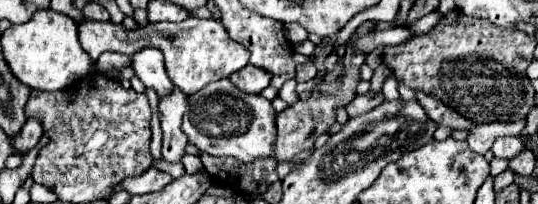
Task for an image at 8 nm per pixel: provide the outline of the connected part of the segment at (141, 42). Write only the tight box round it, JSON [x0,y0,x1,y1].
[79,16,249,94]

